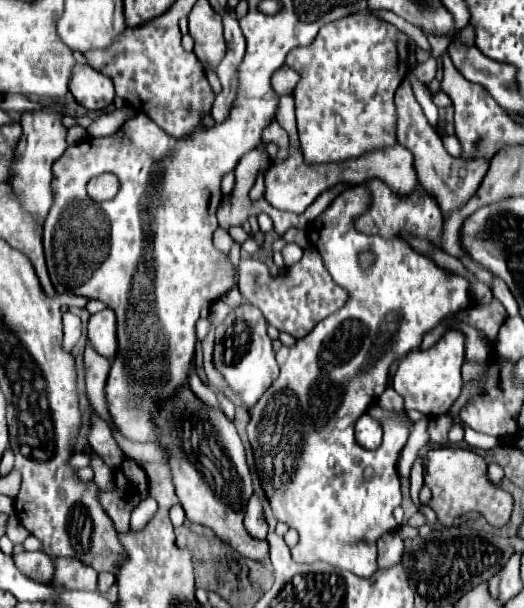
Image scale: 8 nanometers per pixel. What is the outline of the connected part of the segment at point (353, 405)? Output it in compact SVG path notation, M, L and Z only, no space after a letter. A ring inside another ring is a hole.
M365 184L353 186L341 192L333 204L311 222L309 238L321 254L333 282L345 288L349 298L341 310L321 320L309 336L297 340L289 348L281 346L275 352L281 374L251 408L251 420L247 426L255 454L255 468L271 512L279 522L285 522L299 532L299 544L291 552L293 560L327 562L341 570L349 570L359 578L369 578L377 570L379 536L397 530L393 518L393 510L401 506L397 460L407 442L407 426L403 426L403 422L385 422L383 444L377 452L369 452L355 442L355 422L387 388L391 364L411 350L417 350L423 334L435 328L445 316L471 306L463 278L451 276L451 280L447 280L447 274L437 264L415 254L407 242L367 236L355 228L357 216L367 212L369 202L369 188ZM363 252L375 256L375 262L369 268L363 268L359 262L359 254Z

